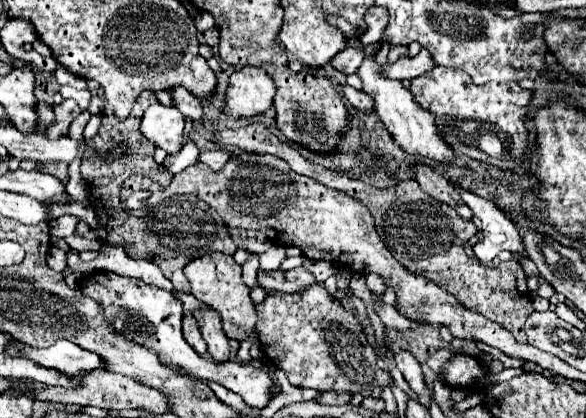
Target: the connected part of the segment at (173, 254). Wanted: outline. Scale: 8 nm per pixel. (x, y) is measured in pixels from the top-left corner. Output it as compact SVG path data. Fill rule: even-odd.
M145 91L135 99L133 113L129 115L129 119L125 119L125 123L115 121L113 127L109 129L107 121L103 121L101 129L97 131L97 135L93 139L87 141L87 145L95 147L97 153L105 153L105 149L109 149L109 145L125 145L127 149L125 149L123 157L113 159L113 161L105 159L105 157L93 157L93 159L83 161L81 175L83 175L85 183L89 185L91 207L95 209L97 217L99 217L99 225L95 227L97 239L107 245L123 247L131 259L151 257L153 263L159 265L163 275L173 283L173 287L177 291L189 293L191 285L189 285L187 277L183 275L183 267L189 261L193 261L195 257L203 257L207 253L215 253L215 251L235 255L237 245L233 243L221 217L205 201L201 201L199 197L193 197L193 195L177 195L177 197L165 199L161 205L157 205L153 211L149 211L147 217L133 217L121 209L121 203L119 203L121 183L135 171L157 169L157 163L153 161L155 143L149 141L139 131L139 121L141 121L143 109L147 109L155 101L157 101L155 95L151 91ZM121 125L123 125L123 129L121 129Z

